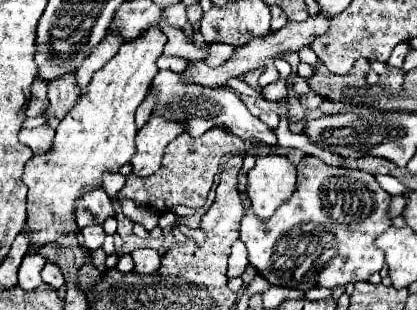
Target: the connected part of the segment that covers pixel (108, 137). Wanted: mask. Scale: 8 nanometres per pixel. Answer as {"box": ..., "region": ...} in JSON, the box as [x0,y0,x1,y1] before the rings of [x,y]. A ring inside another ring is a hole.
{"box":[22,26,166,254],"region":[[[156,26],[136,40],[122,44],[104,70],[94,74],[88,84],[88,94],[80,98],[74,110],[60,122],[52,140],[52,150],[34,156],[24,166],[22,182],[28,186],[28,218],[22,232],[30,236],[28,252],[36,254],[38,248],[46,244],[58,246],[62,236],[78,236],[80,230],[74,212],[84,190],[102,186],[104,172],[118,172],[118,168],[128,164],[134,156],[134,114],[156,76],[156,60],[162,54],[164,44],[166,36]]]}

